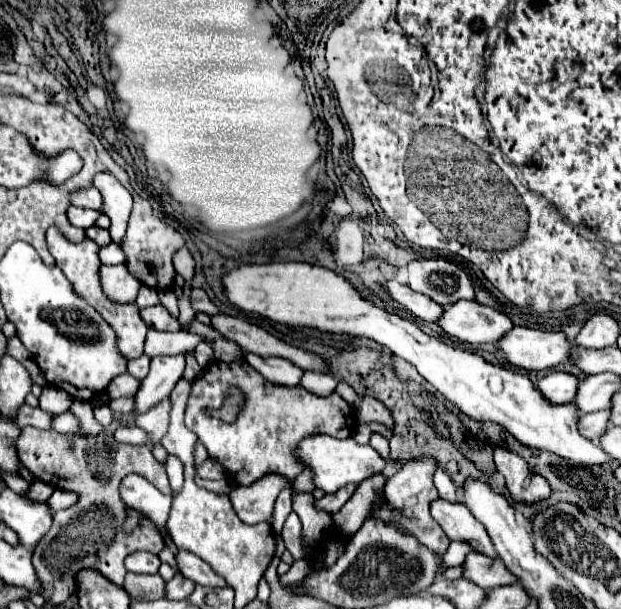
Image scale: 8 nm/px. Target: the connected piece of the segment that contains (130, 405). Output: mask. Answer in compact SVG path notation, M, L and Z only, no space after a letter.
M120 397L120 399L112 399L110 401L110 409L122 415L128 415L130 411L134 411L134 397Z

